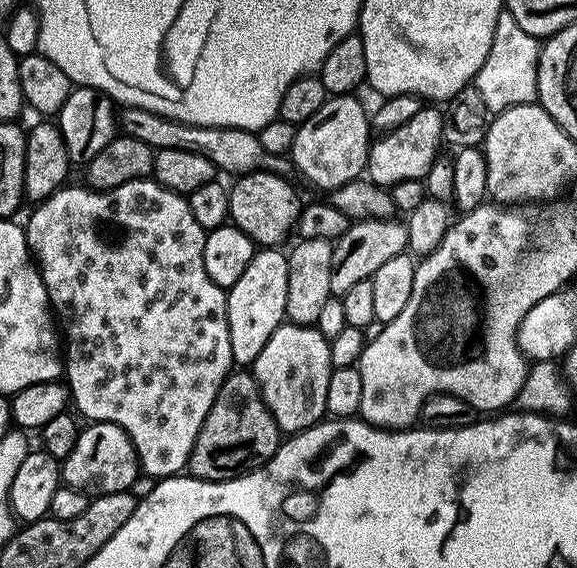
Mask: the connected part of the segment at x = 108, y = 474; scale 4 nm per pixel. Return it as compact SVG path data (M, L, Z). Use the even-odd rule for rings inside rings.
M95 421L85 426L78 432L75 439L75 447L71 451L71 455L63 458L61 465L61 480L70 489L78 489L80 493L90 495L100 495L103 493L123 493L129 490L131 483L135 483L135 479L139 476L139 462L137 452L131 443L131 439L123 431L123 427L119 427L115 423L107 423L106 421Z

